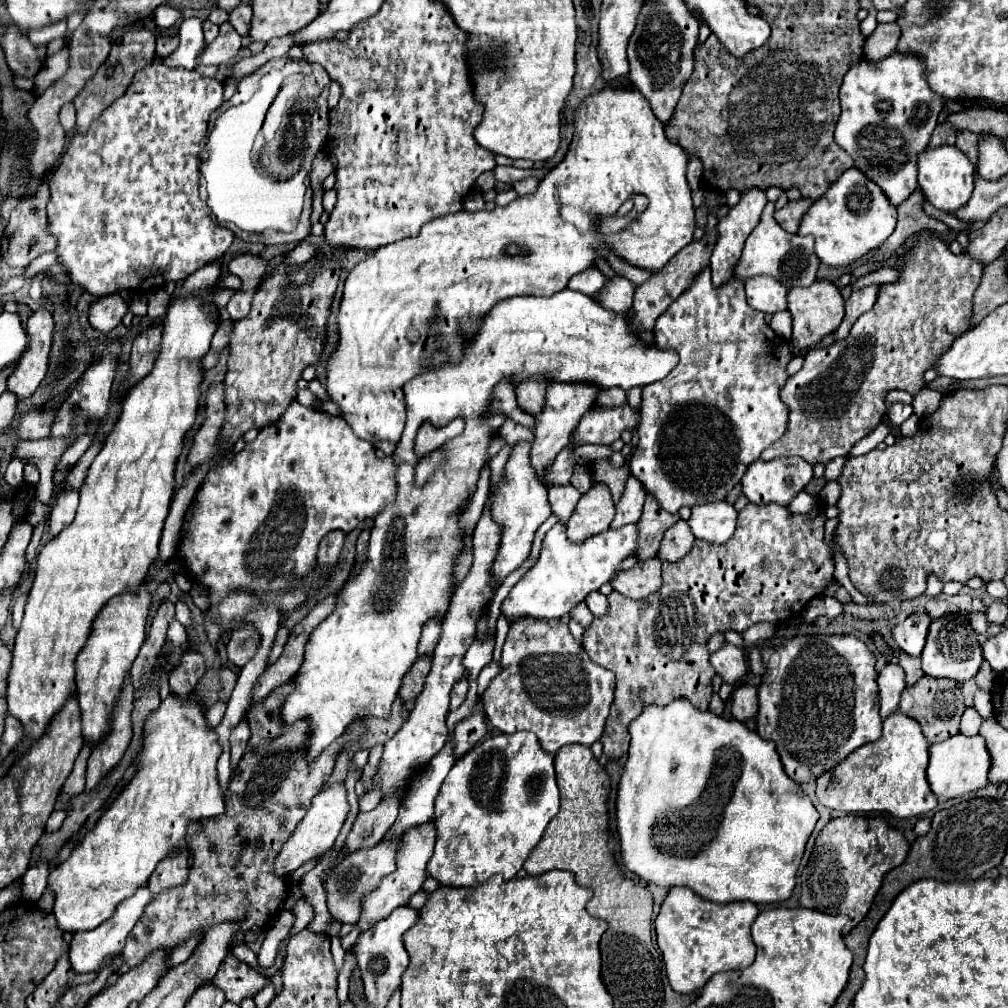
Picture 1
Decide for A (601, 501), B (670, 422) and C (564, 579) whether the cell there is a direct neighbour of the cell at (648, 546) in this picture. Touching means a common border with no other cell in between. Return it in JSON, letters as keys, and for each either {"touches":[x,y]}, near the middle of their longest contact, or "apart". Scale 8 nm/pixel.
{"A":"apart","B":{"touches":[660,504]},"C":{"touches":[637,537]}}

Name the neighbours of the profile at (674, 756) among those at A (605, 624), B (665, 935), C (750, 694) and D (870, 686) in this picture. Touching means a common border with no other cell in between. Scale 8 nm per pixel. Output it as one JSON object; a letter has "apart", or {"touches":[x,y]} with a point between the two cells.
{"A":{"touches":[661,704]},"B":{"touches":[709,899]},"C":{"touches":[738,720]},"D":{"touches":[778,755]}}

